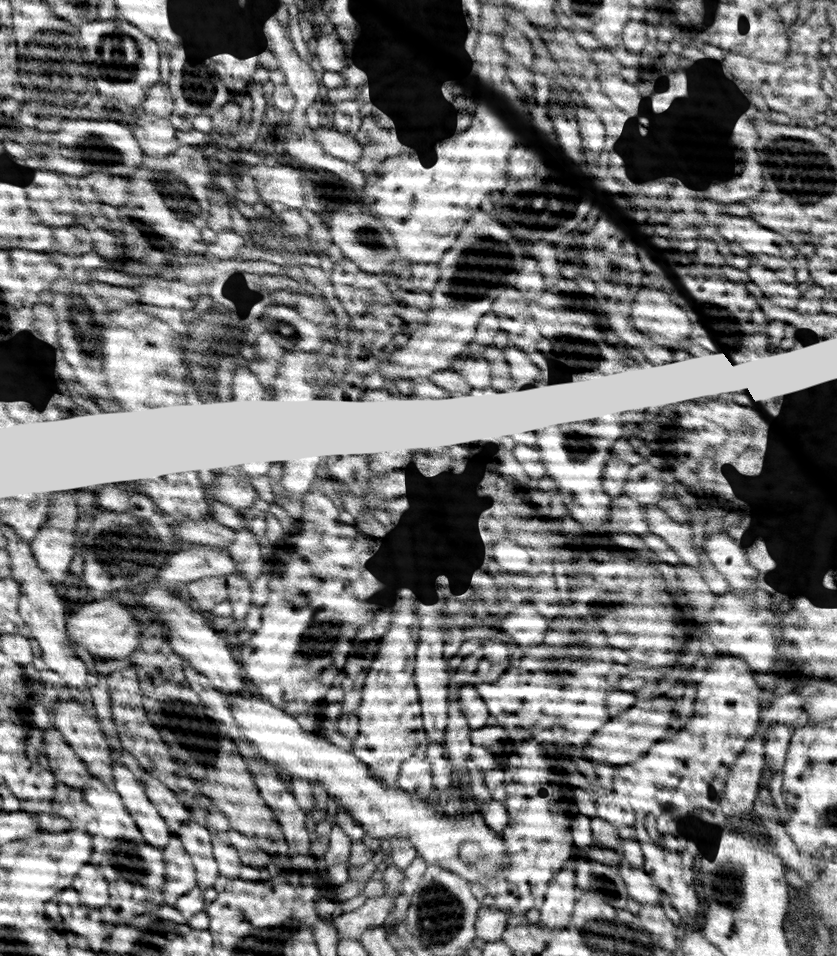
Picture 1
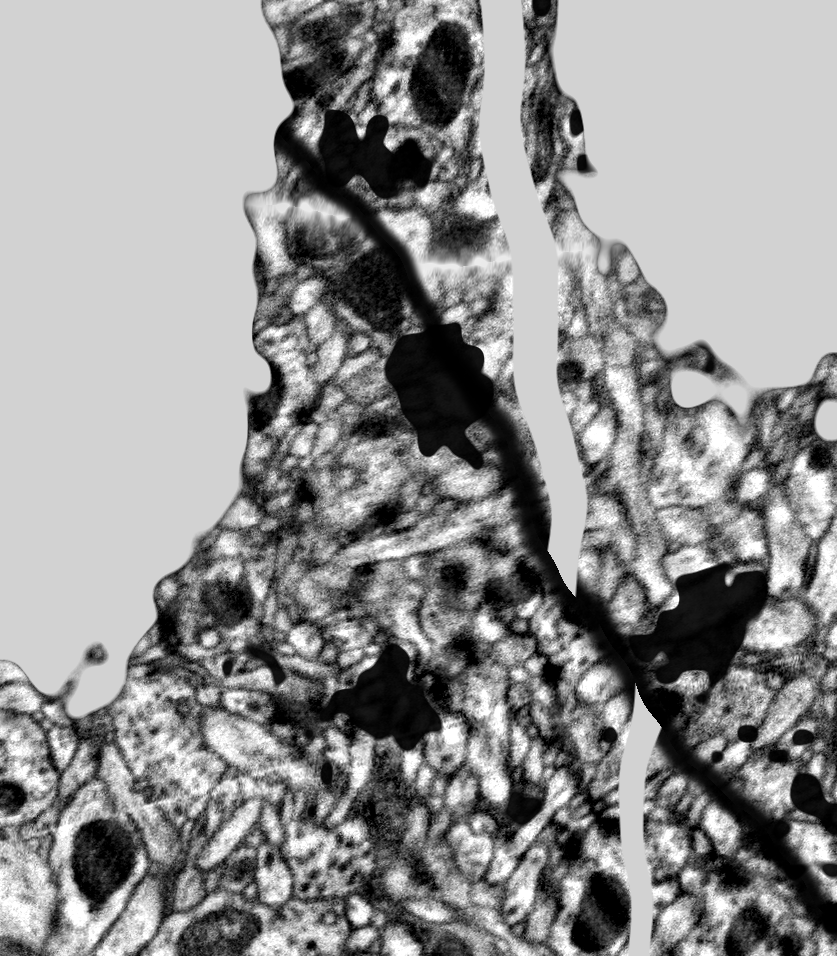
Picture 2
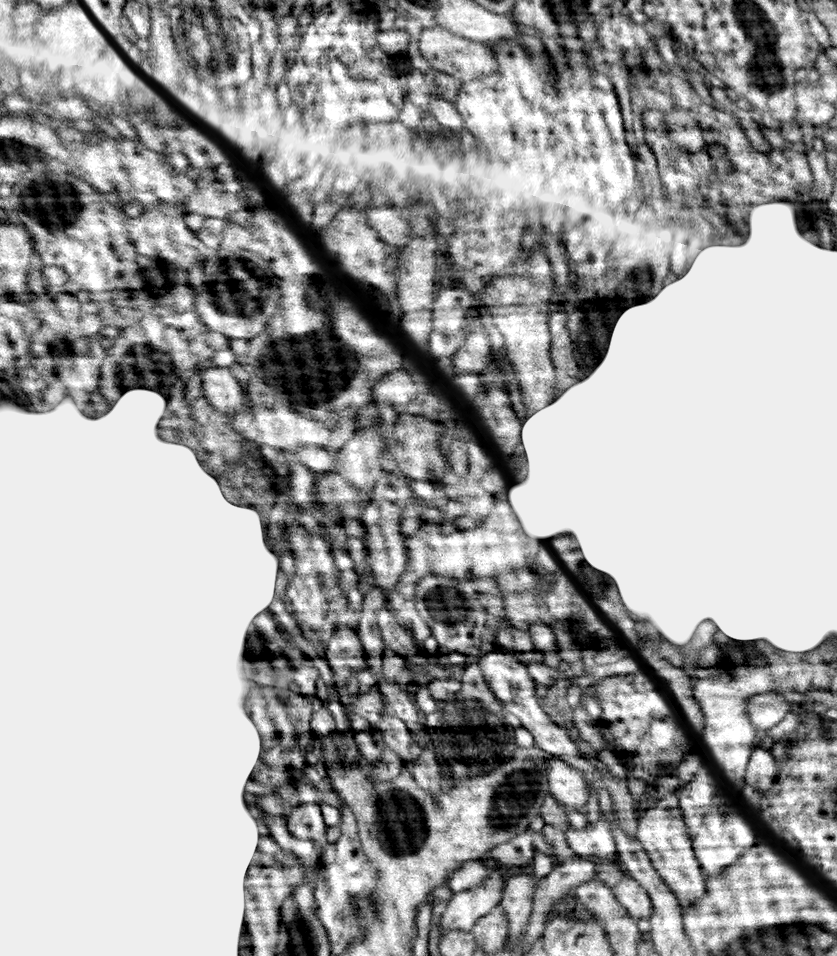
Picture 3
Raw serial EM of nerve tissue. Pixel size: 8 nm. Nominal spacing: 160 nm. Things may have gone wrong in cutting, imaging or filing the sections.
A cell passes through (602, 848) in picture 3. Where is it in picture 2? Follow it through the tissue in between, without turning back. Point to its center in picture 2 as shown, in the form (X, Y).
(273, 878)

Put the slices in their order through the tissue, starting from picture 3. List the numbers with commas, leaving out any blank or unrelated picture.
3, 2, 1

